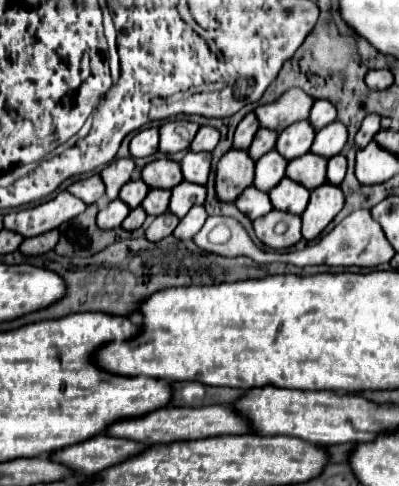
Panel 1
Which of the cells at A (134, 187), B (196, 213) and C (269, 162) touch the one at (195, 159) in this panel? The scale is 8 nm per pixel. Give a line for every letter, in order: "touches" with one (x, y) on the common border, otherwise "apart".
A: apart
B: apart
C: apart

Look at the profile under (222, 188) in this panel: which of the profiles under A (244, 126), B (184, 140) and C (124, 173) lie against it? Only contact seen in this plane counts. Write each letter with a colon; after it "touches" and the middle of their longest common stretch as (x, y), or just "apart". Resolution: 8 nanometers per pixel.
A: touches (239, 149)
B: apart
C: apart

